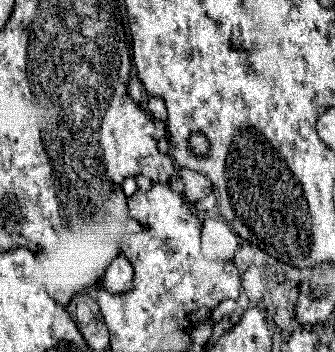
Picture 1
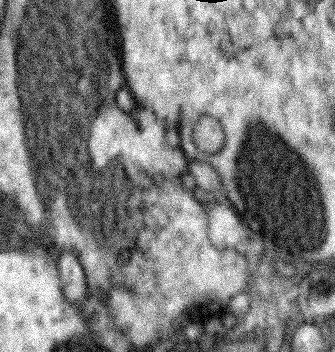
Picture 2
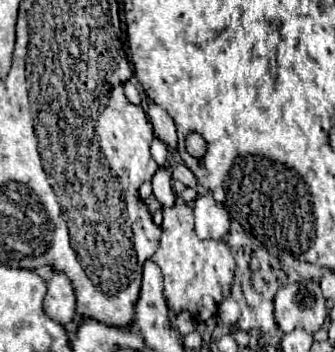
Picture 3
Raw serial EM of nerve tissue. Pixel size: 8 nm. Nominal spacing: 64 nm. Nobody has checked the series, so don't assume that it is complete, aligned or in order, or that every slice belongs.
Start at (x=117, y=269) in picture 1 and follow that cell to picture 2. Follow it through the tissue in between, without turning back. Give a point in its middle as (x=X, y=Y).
(x=139, y=276)

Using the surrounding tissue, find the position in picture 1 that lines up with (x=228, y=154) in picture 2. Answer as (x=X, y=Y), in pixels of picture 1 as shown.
(x=217, y=162)

